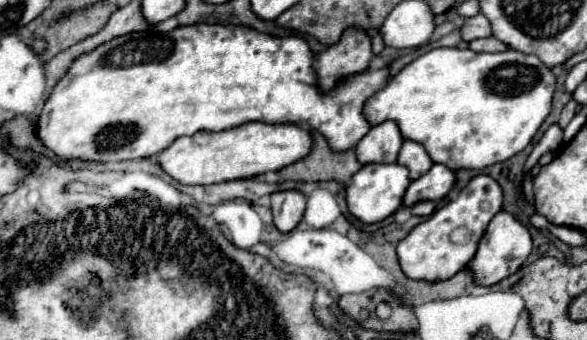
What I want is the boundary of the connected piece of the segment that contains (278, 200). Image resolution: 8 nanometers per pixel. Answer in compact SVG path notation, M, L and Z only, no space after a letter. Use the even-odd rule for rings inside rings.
M279 191L271 195L273 223L281 233L293 231L305 213L305 197L299 191Z

